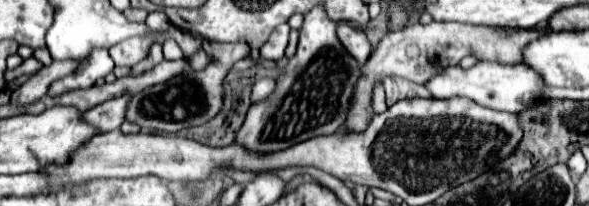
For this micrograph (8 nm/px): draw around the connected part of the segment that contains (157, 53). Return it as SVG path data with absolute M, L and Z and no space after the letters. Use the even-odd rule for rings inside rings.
M154 43L154 45L150 47L150 55L148 55L142 63L134 65L134 67L132 67L132 71L130 71L130 75L142 75L142 73L150 71L152 67L156 67L158 63L162 63L162 61L164 61L164 55L162 55L162 45Z

